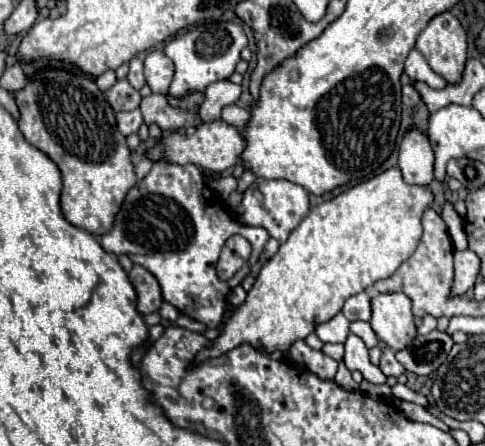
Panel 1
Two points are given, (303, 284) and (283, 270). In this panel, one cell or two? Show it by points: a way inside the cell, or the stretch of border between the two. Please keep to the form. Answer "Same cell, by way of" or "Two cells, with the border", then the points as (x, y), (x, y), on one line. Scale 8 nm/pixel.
Same cell, by way of (293, 278)

